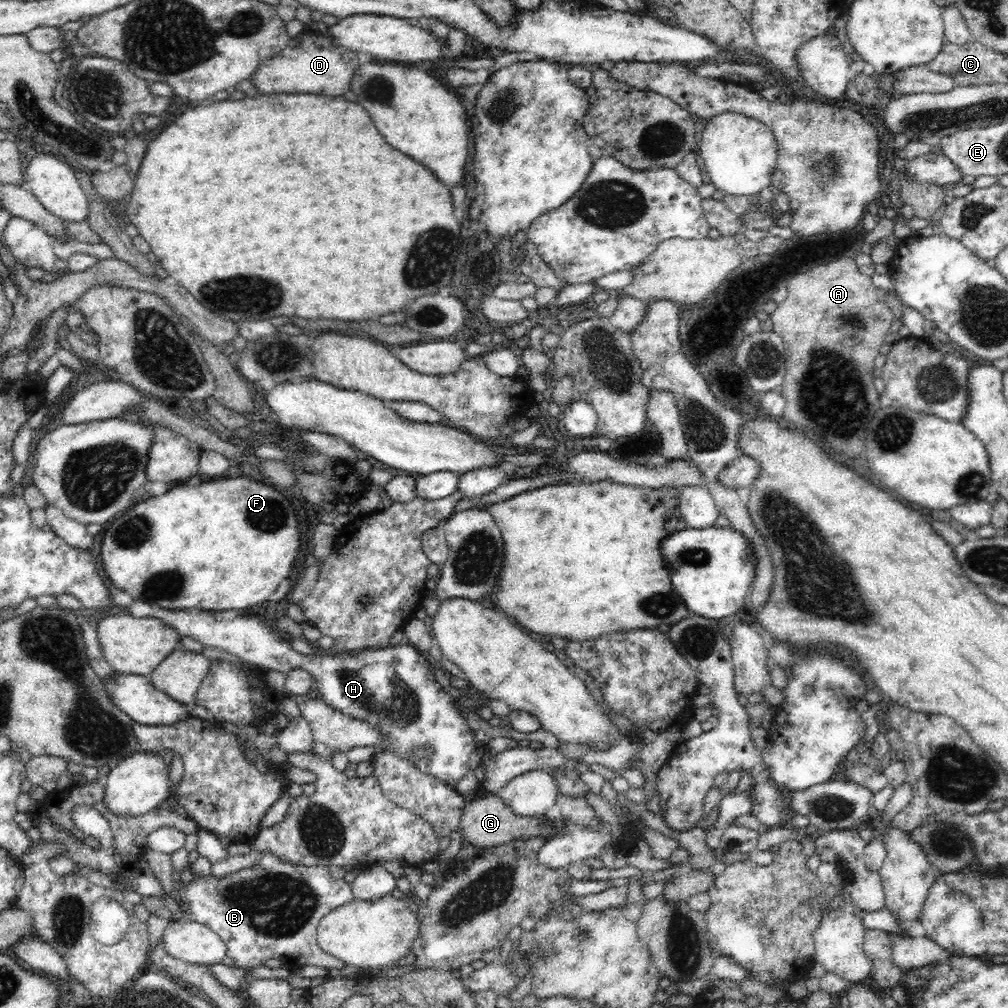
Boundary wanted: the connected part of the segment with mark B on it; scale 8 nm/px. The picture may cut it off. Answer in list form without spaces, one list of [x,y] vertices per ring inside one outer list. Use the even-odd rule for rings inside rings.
[[[255,850],[260,853],[260,860],[249,868],[242,868],[224,877],[213,877],[210,874],[196,876],[192,884],[175,884],[178,894],[190,902],[190,914],[184,920],[204,923],[211,927],[226,943],[226,958],[234,962],[234,967],[248,969],[258,967],[268,958],[278,958],[290,967],[302,968],[306,964],[331,969],[343,969],[347,965],[326,954],[317,941],[317,930],[320,919],[330,910],[352,902],[354,893],[350,882],[344,879],[345,871],[336,866],[300,866],[299,863],[284,862],[268,850]],[[260,894],[282,894],[280,898],[270,898],[260,906]]]

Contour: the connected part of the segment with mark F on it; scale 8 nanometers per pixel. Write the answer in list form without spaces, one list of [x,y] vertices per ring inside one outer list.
[[[228,476],[220,477],[222,480],[212,480],[196,486],[176,486],[168,489],[160,497],[152,497],[149,500],[136,504],[133,508],[128,508],[123,514],[114,518],[108,526],[108,530],[102,536],[102,550],[100,558],[104,563],[104,570],[108,574],[110,582],[116,588],[128,592],[133,600],[144,601],[162,608],[189,610],[198,609],[202,611],[216,610],[242,610],[250,608],[254,604],[260,604],[276,590],[278,584],[283,578],[288,578],[291,569],[296,562],[296,556],[300,550],[300,536],[298,536],[298,522],[296,522],[296,512],[290,506],[290,500],[280,494],[274,486],[261,482],[256,478]]]

